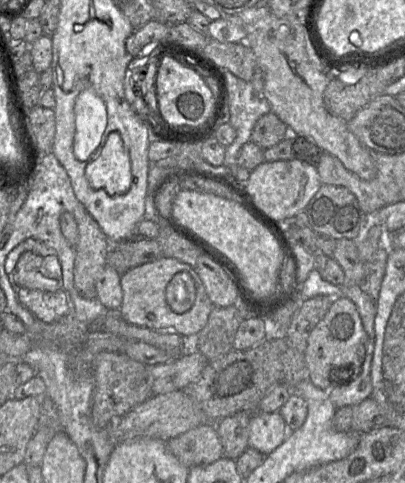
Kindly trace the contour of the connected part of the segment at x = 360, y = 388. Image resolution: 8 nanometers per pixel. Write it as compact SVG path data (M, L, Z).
M369 337L365 342L365 351L361 372L356 379L338 384L337 387L328 392L331 402L337 409L355 406L371 396L371 363L374 354L374 342Z

